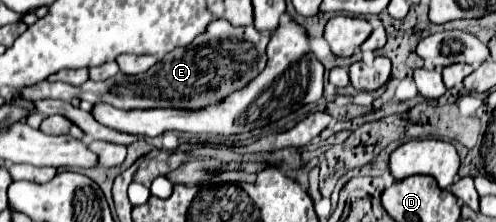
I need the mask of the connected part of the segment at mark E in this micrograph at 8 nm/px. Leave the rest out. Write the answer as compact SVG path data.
M215 19L209 23L207 31L199 35L191 45L177 47L167 53L161 61L157 61L149 71L141 75L125 75L117 73L105 81L85 81L81 87L73 87L67 83L49 83L43 81L35 87L21 89L25 99L63 99L71 101L79 97L89 103L109 103L119 109L201 109L211 107L213 103L221 103L221 99L229 97L229 93L245 87L253 81L267 63L265 47L269 43L269 35L259 33L255 27L233 27L225 19Z

